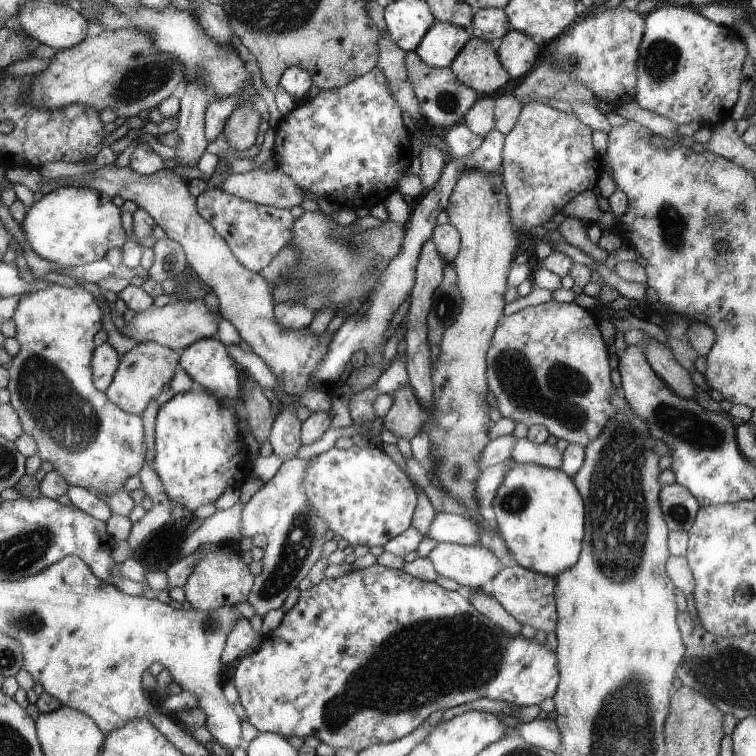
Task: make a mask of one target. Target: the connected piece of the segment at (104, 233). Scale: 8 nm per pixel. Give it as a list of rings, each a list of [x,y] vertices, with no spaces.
[[[60,187],[40,197],[36,204],[32,204],[32,208],[27,208],[21,227],[28,246],[38,256],[50,262],[56,262],[62,268],[84,266],[84,264],[99,261],[111,248],[124,246],[127,239],[126,230],[120,222],[120,208],[112,204],[112,200],[106,194],[100,194],[98,190],[86,187]]]

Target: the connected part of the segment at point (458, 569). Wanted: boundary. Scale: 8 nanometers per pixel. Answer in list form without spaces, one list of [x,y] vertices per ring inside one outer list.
[[[438,543],[437,546],[431,550],[427,557],[433,562],[436,572],[440,576],[452,578],[458,584],[469,588],[482,589],[485,584],[493,581],[494,577],[503,569],[500,560],[485,546],[468,546],[458,543]]]

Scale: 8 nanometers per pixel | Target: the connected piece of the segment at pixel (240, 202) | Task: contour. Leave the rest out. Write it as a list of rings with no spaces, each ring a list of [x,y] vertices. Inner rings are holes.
[[[219,187],[200,193],[195,198],[195,206],[200,216],[228,243],[234,256],[252,272],[262,273],[294,236],[295,222],[290,210],[253,203],[228,194]]]

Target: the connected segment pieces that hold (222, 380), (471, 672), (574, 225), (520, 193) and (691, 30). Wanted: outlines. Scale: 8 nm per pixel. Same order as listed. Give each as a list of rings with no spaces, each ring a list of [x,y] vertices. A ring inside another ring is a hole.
[[[217,336],[200,339],[181,353],[180,366],[194,383],[222,398],[241,398],[236,362],[228,355],[227,345]]]
[[[378,563],[365,569],[351,569],[339,578],[324,577],[310,590],[300,591],[298,602],[283,614],[279,626],[261,637],[258,650],[237,661],[235,675],[230,678],[237,688],[248,722],[258,732],[272,732],[288,738],[315,736],[335,749],[352,748],[360,752],[380,743],[394,742],[418,729],[433,712],[450,710],[481,698],[506,701],[516,706],[539,705],[546,698],[554,698],[559,686],[558,656],[552,642],[540,644],[534,638],[528,641],[522,634],[518,634],[516,638],[508,638],[490,618],[480,614],[462,592],[445,589],[436,582],[426,582]]]
[[[567,217],[566,220],[559,225],[558,231],[568,244],[580,248],[580,250],[588,254],[588,256],[592,256],[596,262],[605,264],[609,253],[588,240],[587,227],[588,226],[582,220]]]
[[[548,104],[523,105],[516,126],[505,134],[501,170],[512,222],[521,231],[543,226],[577,194],[596,190],[603,164],[592,145],[592,131],[576,115]]]
[[[662,3],[645,16],[645,30],[638,49],[634,100],[640,108],[664,116],[678,126],[698,122],[701,127],[713,128],[730,119],[730,110],[740,96],[738,80],[746,56],[746,44],[740,40],[734,28],[726,28],[726,25],[716,26],[713,21],[710,22],[708,18],[698,14],[694,8]]]

